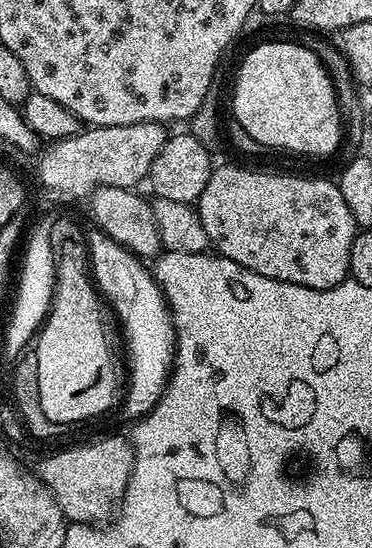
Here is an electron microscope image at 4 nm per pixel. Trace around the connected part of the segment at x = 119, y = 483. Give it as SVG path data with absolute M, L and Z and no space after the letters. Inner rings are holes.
M109 436L106 440L77 444L74 448L65 448L62 452L47 457L41 464L39 475L51 490L55 502L59 502L66 521L100 525L118 511L134 463L132 443L126 437L124 440L121 436Z

